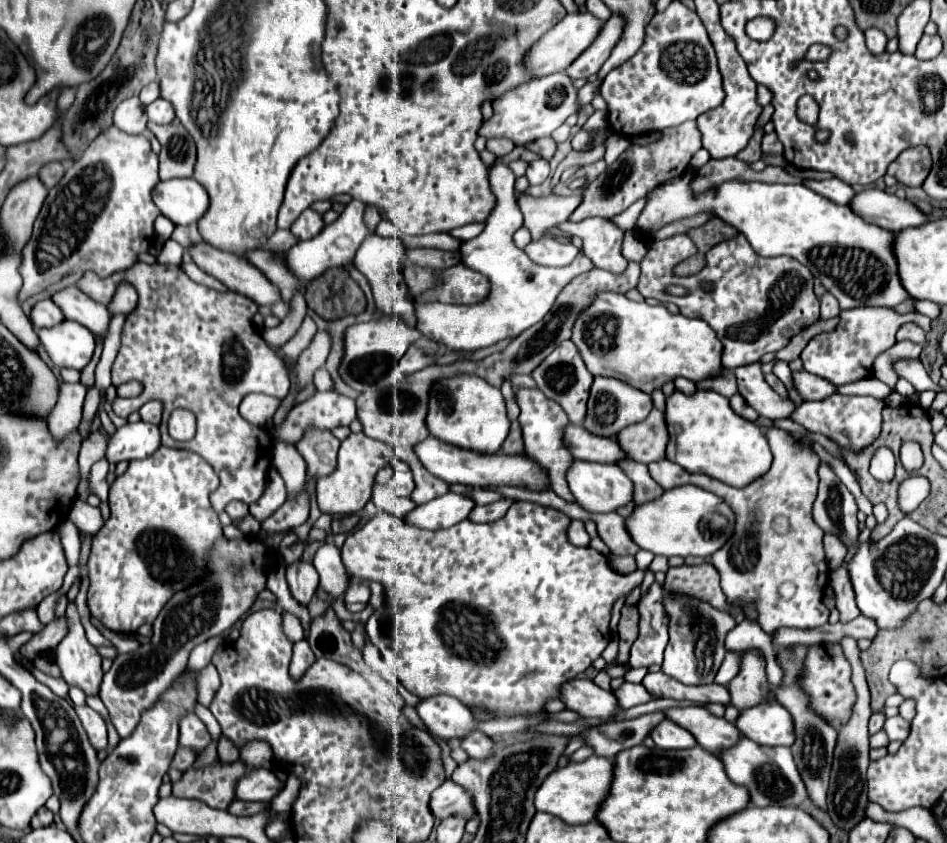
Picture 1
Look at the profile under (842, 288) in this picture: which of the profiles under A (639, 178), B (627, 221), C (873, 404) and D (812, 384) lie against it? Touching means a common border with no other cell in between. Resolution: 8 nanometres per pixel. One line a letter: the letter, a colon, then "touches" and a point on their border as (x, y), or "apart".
A: touches (664, 182)
B: touches (641, 212)
C: apart
D: apart

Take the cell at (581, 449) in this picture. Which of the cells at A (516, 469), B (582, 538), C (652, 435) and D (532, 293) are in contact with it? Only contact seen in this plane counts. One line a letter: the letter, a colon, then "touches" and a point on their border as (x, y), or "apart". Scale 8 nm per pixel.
A: apart
B: apart
C: touches (622, 448)
D: apart

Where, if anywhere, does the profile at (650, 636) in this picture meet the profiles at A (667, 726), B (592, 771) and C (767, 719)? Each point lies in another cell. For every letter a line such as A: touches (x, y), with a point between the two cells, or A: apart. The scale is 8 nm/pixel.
A: apart
B: apart
C: apart

